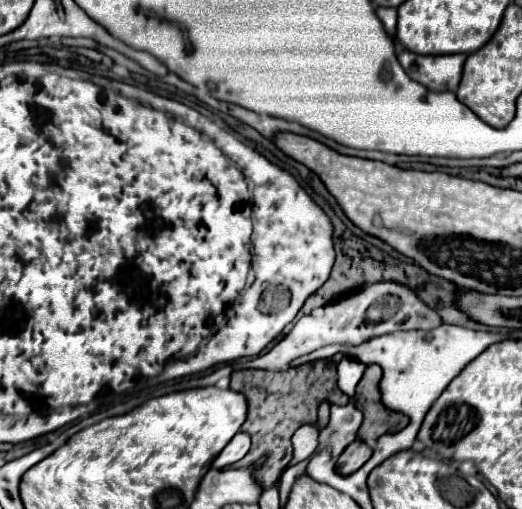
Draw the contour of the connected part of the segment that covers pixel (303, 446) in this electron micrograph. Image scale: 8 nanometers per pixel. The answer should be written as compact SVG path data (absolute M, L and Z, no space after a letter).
M314 424L308 426L300 426L296 430L296 434L292 436L292 448L294 448L294 458L290 462L288 468L296 466L298 462L304 462L306 458L312 456L312 452L318 446L318 428Z

